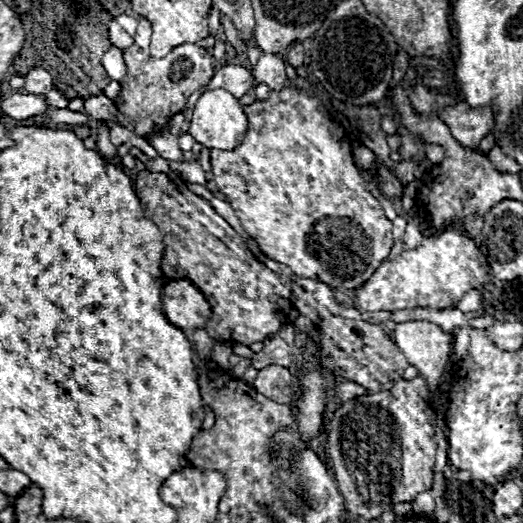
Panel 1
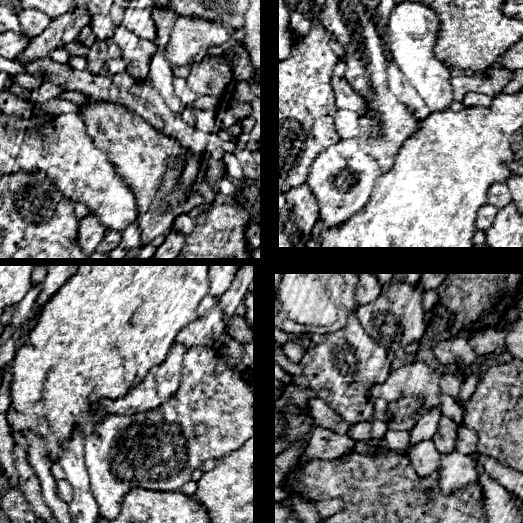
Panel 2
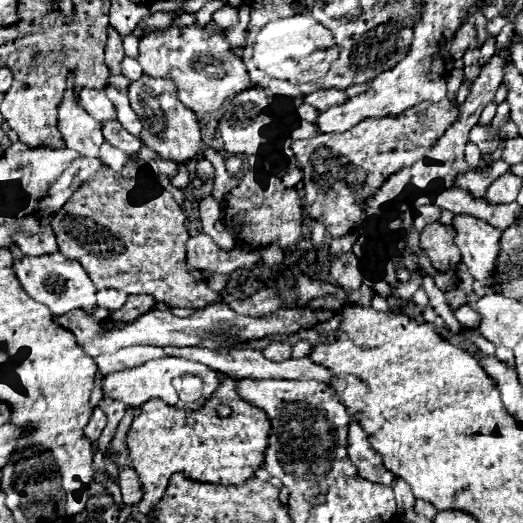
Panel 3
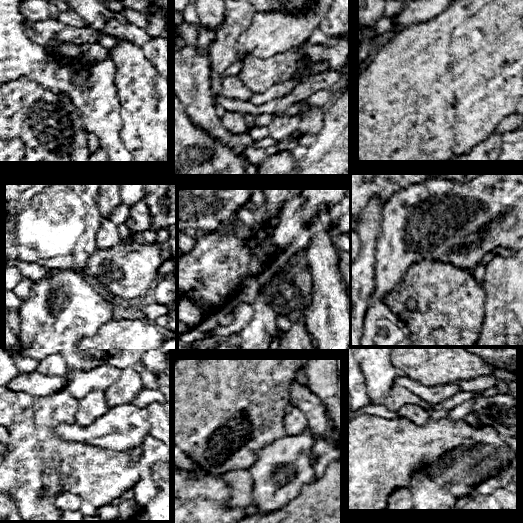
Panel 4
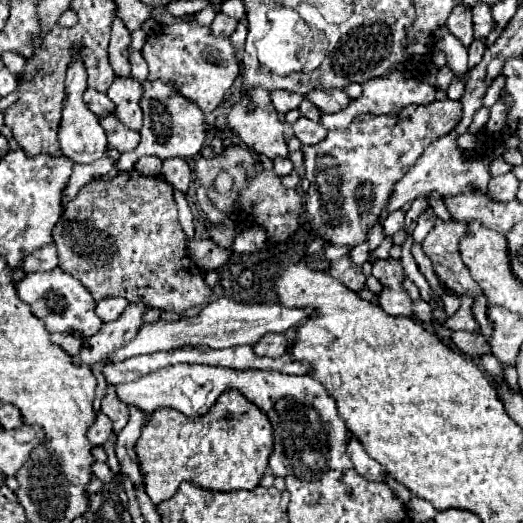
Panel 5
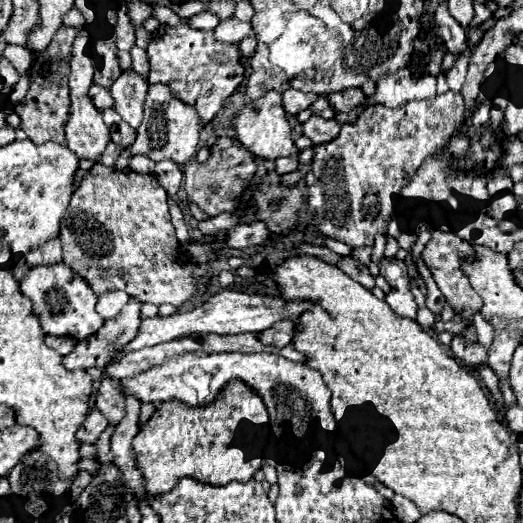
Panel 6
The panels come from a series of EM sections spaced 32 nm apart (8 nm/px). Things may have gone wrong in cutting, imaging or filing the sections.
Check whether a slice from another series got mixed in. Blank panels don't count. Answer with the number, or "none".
1

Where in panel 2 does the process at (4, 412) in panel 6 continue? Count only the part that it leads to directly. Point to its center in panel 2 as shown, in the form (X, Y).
(500, 194)

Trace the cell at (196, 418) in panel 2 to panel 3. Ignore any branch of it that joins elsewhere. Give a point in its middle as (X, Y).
(336, 509)

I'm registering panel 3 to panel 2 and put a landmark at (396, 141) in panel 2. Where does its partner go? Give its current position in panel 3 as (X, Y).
(80, 333)

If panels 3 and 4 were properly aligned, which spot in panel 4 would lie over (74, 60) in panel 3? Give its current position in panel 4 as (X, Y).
(52, 428)

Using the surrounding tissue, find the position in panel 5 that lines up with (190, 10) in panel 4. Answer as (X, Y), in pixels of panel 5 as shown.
(502, 169)

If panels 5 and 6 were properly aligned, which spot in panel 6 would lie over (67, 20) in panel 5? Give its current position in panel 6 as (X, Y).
(74, 18)

